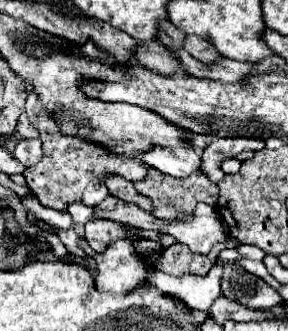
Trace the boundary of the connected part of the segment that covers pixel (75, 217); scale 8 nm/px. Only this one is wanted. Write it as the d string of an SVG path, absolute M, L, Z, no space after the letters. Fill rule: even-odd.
M76 201L76 203L70 203L68 207L66 207L66 211L70 213L70 217L72 217L72 221L74 223L88 223L90 221L90 207L88 205L84 205L82 201Z

